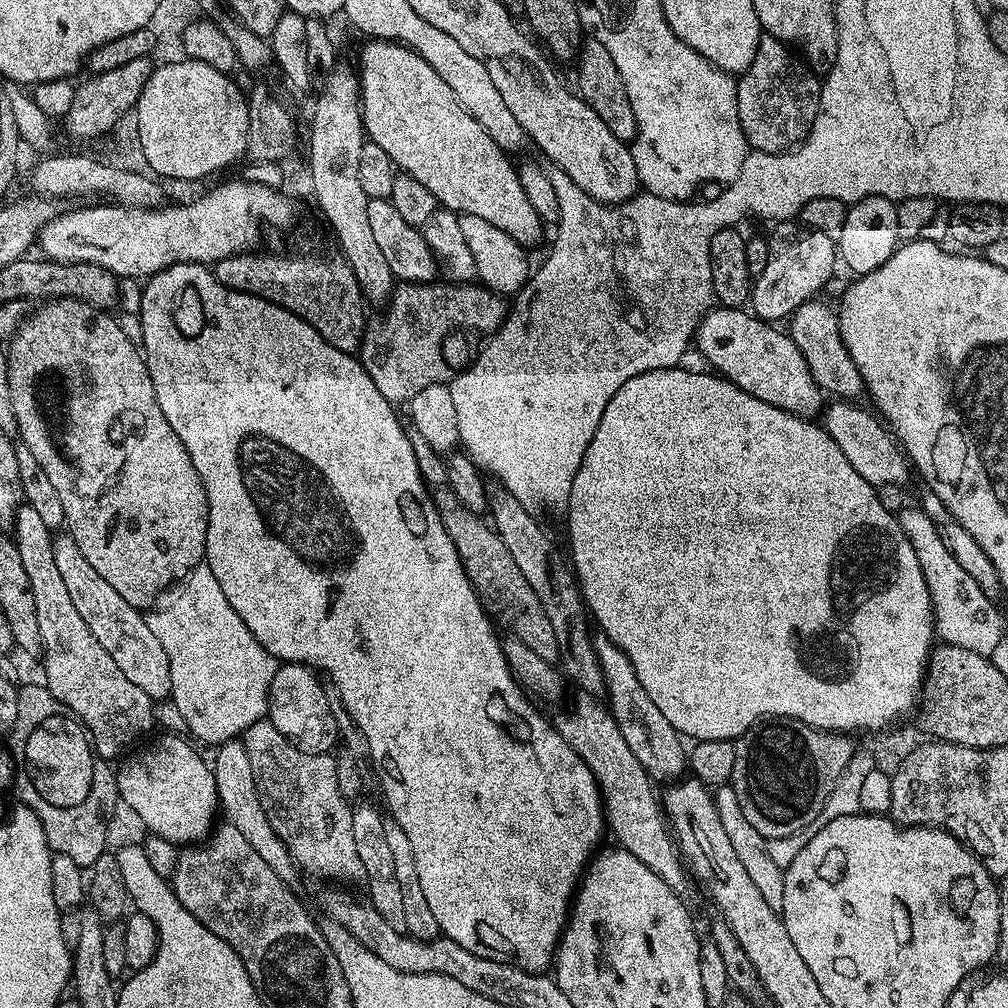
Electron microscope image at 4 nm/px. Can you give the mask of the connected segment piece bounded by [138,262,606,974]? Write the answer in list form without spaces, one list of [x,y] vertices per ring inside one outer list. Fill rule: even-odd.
[[[191,262],[163,268],[147,277],[145,284],[148,285],[140,296],[138,307],[144,361],[150,370],[158,406],[162,406],[166,421],[170,422],[174,434],[178,434],[182,446],[186,446],[186,454],[190,454],[198,478],[202,478],[208,499],[204,560],[214,578],[218,578],[222,594],[226,594],[230,606],[238,610],[238,618],[246,622],[252,637],[277,661],[307,664],[323,674],[326,680],[328,675],[327,683],[340,696],[342,706],[363,736],[363,747],[367,759],[372,759],[387,815],[402,826],[402,834],[410,838],[418,883],[441,933],[470,950],[470,954],[478,954],[478,958],[506,962],[527,972],[547,973],[553,967],[578,881],[597,851],[600,835],[606,832],[600,788],[590,766],[586,766],[566,738],[562,738],[555,723],[551,719],[548,721],[531,704],[533,701],[512,675],[512,667],[506,662],[500,645],[501,637],[496,636],[493,621],[476,597],[474,586],[458,558],[458,550],[454,550],[454,542],[450,542],[450,534],[446,534],[446,526],[442,526],[432,492],[420,477],[420,464],[416,461],[416,448],[412,445],[409,429],[400,425],[397,409],[378,392],[359,359],[330,346],[330,342],[302,322],[302,318],[290,314],[290,310],[257,296],[230,290],[218,282],[211,267]],[[180,288],[193,288],[200,299],[204,325],[197,336],[183,336],[176,329],[172,311],[176,308]]]

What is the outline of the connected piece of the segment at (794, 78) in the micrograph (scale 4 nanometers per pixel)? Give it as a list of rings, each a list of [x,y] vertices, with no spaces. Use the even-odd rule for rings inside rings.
[[[761,35],[758,50],[754,54],[754,62],[750,62],[745,72],[739,73],[736,82],[738,122],[746,134],[749,149],[757,152],[786,152],[802,143],[808,136],[808,131],[812,128],[814,118],[820,109],[821,83],[821,77],[813,72],[789,45],[773,36]]]

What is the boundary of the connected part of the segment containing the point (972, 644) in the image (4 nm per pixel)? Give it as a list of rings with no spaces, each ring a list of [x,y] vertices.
[[[905,506],[898,513],[898,519],[910,546],[914,546],[914,554],[918,554],[918,562],[926,578],[932,599],[935,635],[950,646],[962,646],[962,650],[974,650],[974,654],[991,657],[994,646],[998,646],[998,642],[1006,638],[1004,620],[1000,617],[999,610],[992,605],[993,597],[988,596],[982,586],[978,586],[978,582],[974,582],[974,578],[970,578],[970,574],[962,570],[962,566],[958,566],[954,554],[946,550],[934,522],[930,522],[923,507]]]

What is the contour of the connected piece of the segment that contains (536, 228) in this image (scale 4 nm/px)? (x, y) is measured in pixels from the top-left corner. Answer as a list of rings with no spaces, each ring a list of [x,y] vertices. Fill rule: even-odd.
[[[379,38],[369,39],[365,44],[368,45],[360,52],[358,75],[360,77],[360,113],[364,119],[367,139],[373,144],[382,146],[382,150],[386,150],[386,154],[401,173],[409,175],[417,182],[422,182],[422,186],[426,186],[436,199],[437,205],[457,214],[483,218],[484,221],[491,222],[493,226],[498,226],[498,230],[506,230],[506,234],[510,234],[510,238],[514,238],[514,242],[519,244],[531,246],[531,244],[538,243],[542,221],[538,218],[538,214],[534,214],[534,206],[530,206],[530,202],[526,198],[526,190],[522,190],[517,167],[514,164],[512,166],[511,162],[504,157],[507,156],[505,149],[500,148],[498,142],[494,142],[494,138],[490,138],[490,134],[486,134],[486,130],[482,130],[482,126],[478,126],[478,122],[474,122],[474,118],[470,118],[470,114],[460,105],[458,98],[454,98],[454,90],[450,90],[450,86],[446,86],[445,80],[439,76],[438,70],[434,70],[434,66],[430,66],[430,62],[426,62],[426,58],[422,58],[416,51],[403,44]]]

